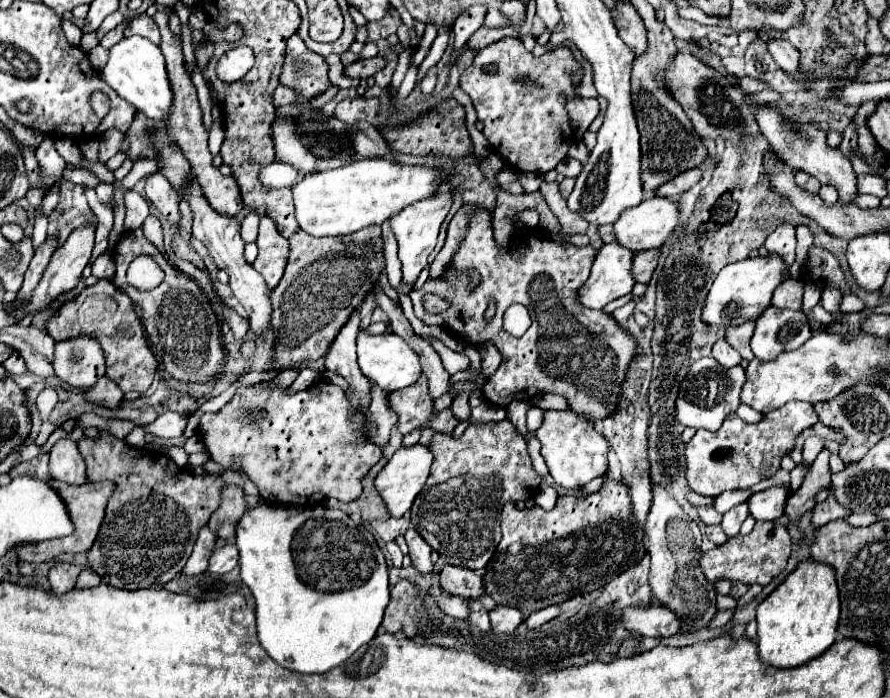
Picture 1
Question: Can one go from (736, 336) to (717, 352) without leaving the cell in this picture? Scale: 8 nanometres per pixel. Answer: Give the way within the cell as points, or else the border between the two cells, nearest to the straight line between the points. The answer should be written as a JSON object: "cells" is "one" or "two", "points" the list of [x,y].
{"cells":"two","points":[[725,336],[726,341],[728,341],[728,343],[732,345],[732,347],[736,351],[738,351],[738,353],[740,353],[743,359]]}

